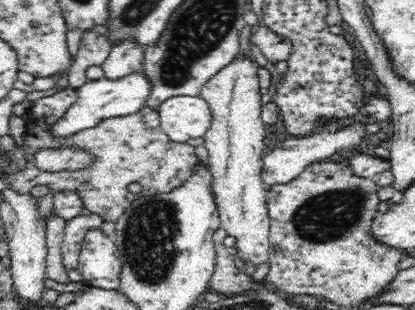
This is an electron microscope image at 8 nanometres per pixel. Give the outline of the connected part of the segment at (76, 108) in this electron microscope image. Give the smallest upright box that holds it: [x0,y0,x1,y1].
[52,71,152,138]

